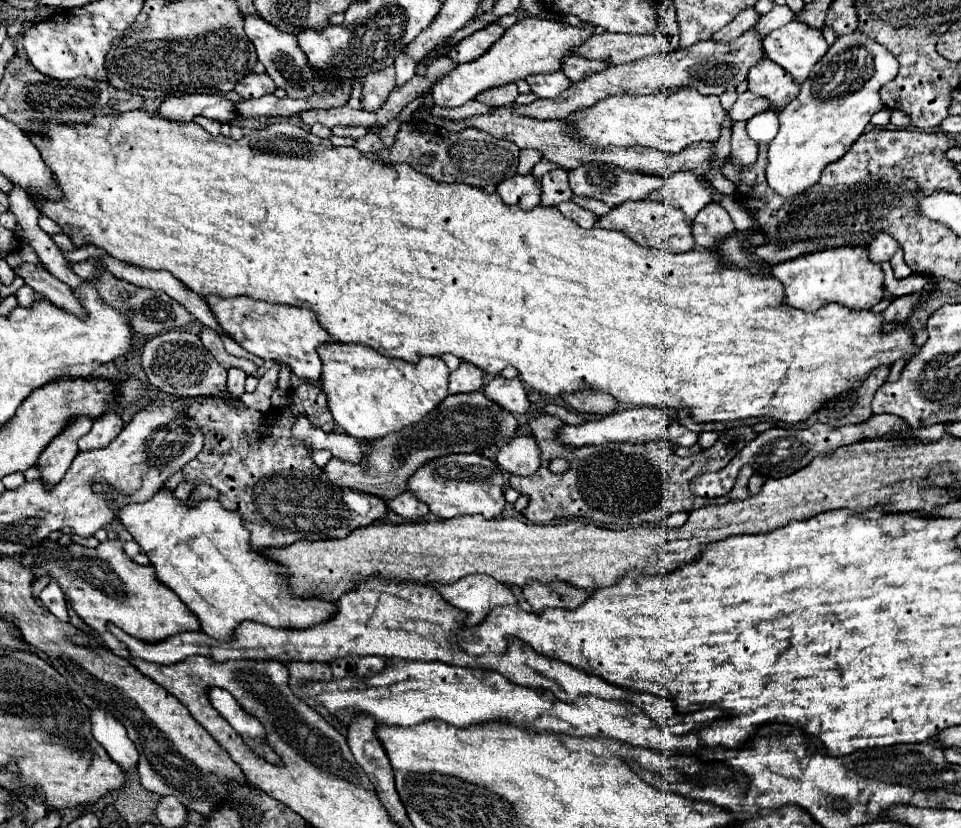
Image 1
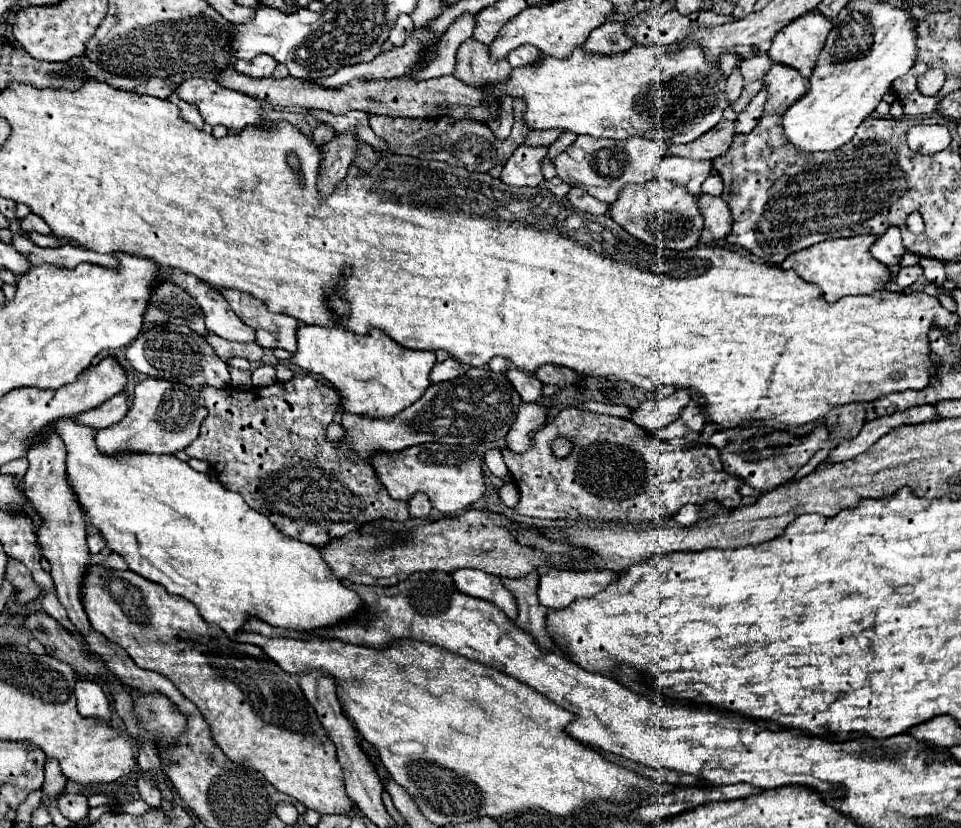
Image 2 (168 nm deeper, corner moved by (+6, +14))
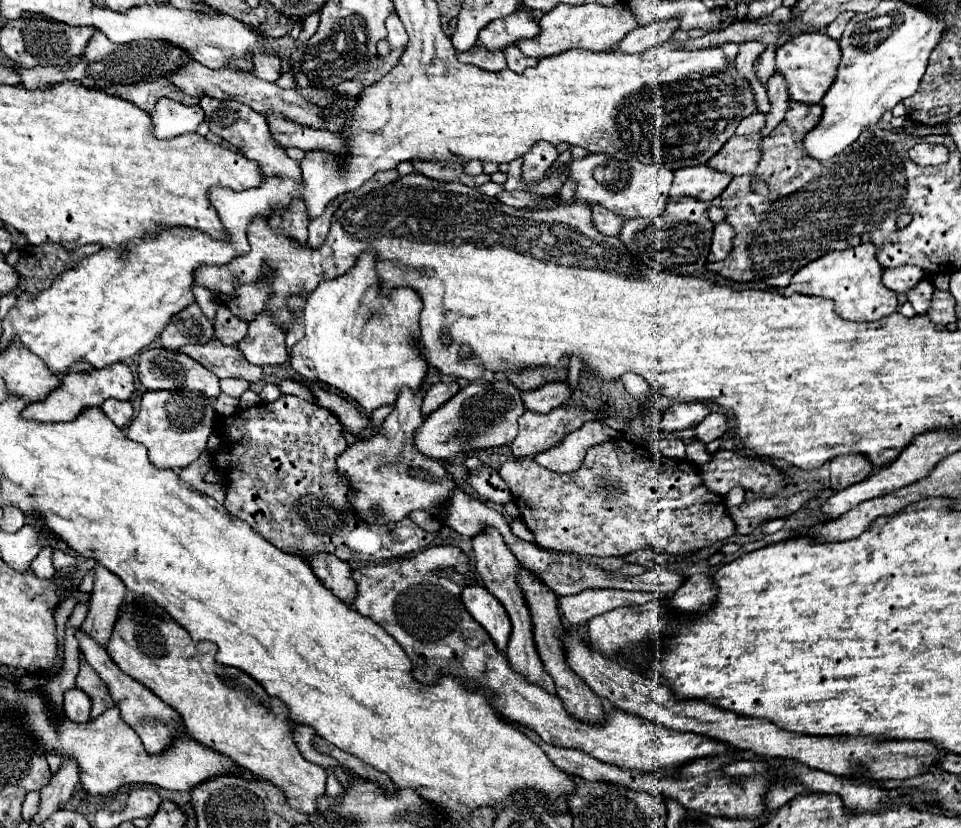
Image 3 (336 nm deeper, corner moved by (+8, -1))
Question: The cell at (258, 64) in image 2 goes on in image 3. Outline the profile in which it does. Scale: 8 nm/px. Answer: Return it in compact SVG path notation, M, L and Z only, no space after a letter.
M254 56L254 72L252 76L276 82L280 76L280 60L276 56Z

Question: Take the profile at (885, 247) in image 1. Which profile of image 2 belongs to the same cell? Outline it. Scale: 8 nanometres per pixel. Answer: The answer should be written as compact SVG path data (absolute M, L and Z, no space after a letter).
M890 227L882 237L878 237L874 241L874 245L870 247L870 253L874 259L878 259L880 263L892 267L898 265L898 261L904 255L904 247L902 247L902 237L900 237L900 229L898 227Z

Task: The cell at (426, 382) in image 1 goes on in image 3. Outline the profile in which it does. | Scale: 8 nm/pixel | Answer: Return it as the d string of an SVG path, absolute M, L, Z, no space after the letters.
M366 250L366 254L360 254L354 268L350 268L346 274L330 282L320 282L318 288L306 300L306 336L296 342L290 352L290 364L300 374L300 378L324 382L346 392L360 404L366 414L384 404L394 404L398 392L404 386L418 390L422 386L424 376L428 374L428 362L424 362L422 346L418 342L418 318L422 312L422 300L418 292L400 286L392 288L392 294L382 294L378 280L380 278L376 274L376 252Z

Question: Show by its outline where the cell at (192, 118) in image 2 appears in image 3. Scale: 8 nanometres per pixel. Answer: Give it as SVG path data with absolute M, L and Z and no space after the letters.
M158 98L154 110L150 112L152 132L158 140L174 138L186 132L196 132L198 124L204 122L204 112L198 104L186 106L170 98Z

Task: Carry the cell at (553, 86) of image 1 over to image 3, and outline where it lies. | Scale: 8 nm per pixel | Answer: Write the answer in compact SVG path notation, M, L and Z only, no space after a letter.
M508 46L508 48L504 48L502 52L504 52L504 56L506 56L508 68L514 70L514 72L518 72L518 74L522 74L526 68L532 68L532 66L538 64L536 58L524 56L524 54L520 52L520 48L516 48L516 46Z

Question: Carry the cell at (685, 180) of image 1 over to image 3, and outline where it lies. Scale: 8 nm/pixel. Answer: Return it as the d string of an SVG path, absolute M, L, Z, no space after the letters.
M706 164L680 168L674 172L674 184L670 194L672 196L692 196L702 202L710 202L718 198L726 186L732 182L732 174L718 172Z

